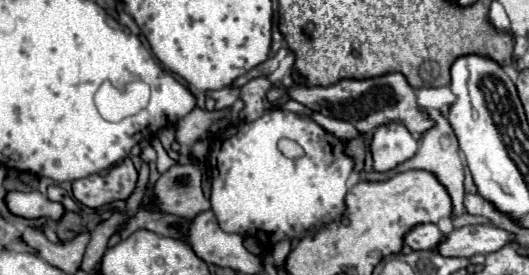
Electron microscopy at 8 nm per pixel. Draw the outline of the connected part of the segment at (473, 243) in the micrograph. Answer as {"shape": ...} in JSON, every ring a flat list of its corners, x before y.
{"shape":[[490,224,464,226,456,228,448,234,448,240,436,248,436,252,444,252,444,256,474,256,474,254,490,254,500,250,504,244,510,244,512,234]]}

